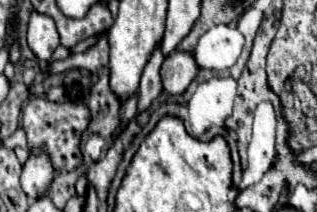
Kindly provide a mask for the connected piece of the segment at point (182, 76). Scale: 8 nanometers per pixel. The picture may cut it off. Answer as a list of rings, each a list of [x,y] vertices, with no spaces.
[[[181,50],[171,52],[171,56],[167,56],[161,66],[163,88],[169,94],[185,92],[189,82],[197,76],[197,68],[199,66],[195,64],[195,60],[189,52],[181,52]]]

